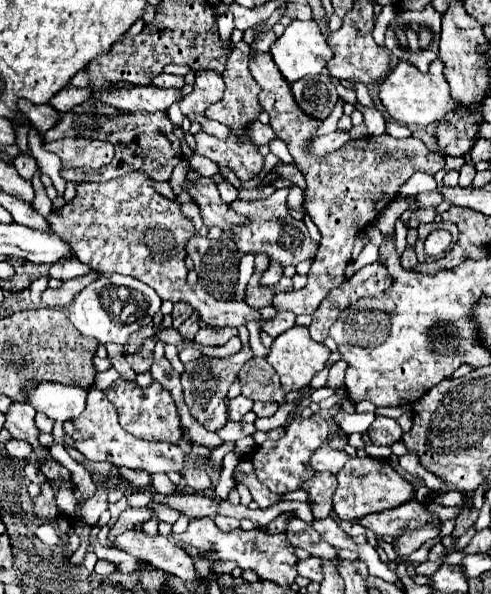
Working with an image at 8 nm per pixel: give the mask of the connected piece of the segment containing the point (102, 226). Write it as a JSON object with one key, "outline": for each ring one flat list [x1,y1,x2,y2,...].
{"outline":[[129,171,117,179,111,179,107,183,77,183,77,197,67,203,61,209,61,215,51,213,47,217,47,221,51,223,53,231,63,237,63,241,69,243,73,255,89,265,91,269,103,273,103,275,111,275,111,273,121,273,121,275,131,275,143,283,147,283,149,287,153,287,157,291,157,295,163,301,185,301,189,303,195,311,199,311,201,319,209,325,217,325,217,327,241,327,247,325,249,321,257,321,261,325,261,329,265,333,269,333,273,339,279,337,283,331,291,329,295,325,295,313,291,311,279,311,273,319,263,321,261,313,253,307,249,307,243,301,217,301,213,299,207,291,203,291,201,287,197,289,189,289,187,285,187,267,185,267,185,243,187,239,195,233,193,225,189,221,185,221,185,215,179,211,179,205,169,201,167,197,163,197,155,187,153,187,153,179,143,173,143,171]]}

